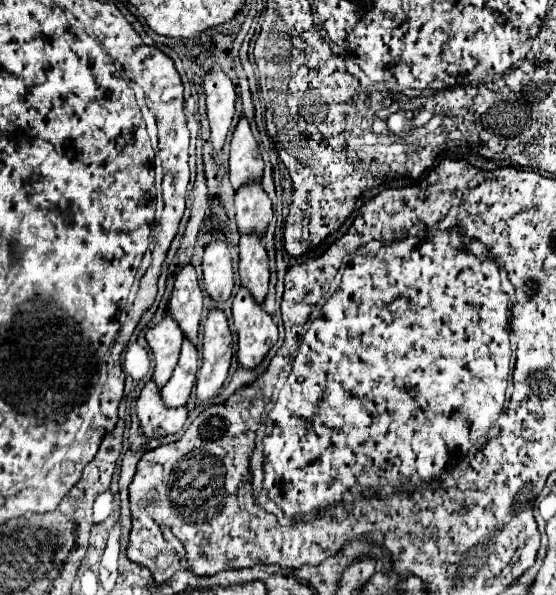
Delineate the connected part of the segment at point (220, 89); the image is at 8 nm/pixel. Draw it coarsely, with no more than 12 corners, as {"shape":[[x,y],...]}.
{"shape":[[211,68],[205,78],[215,152],[227,142],[235,86]]}

